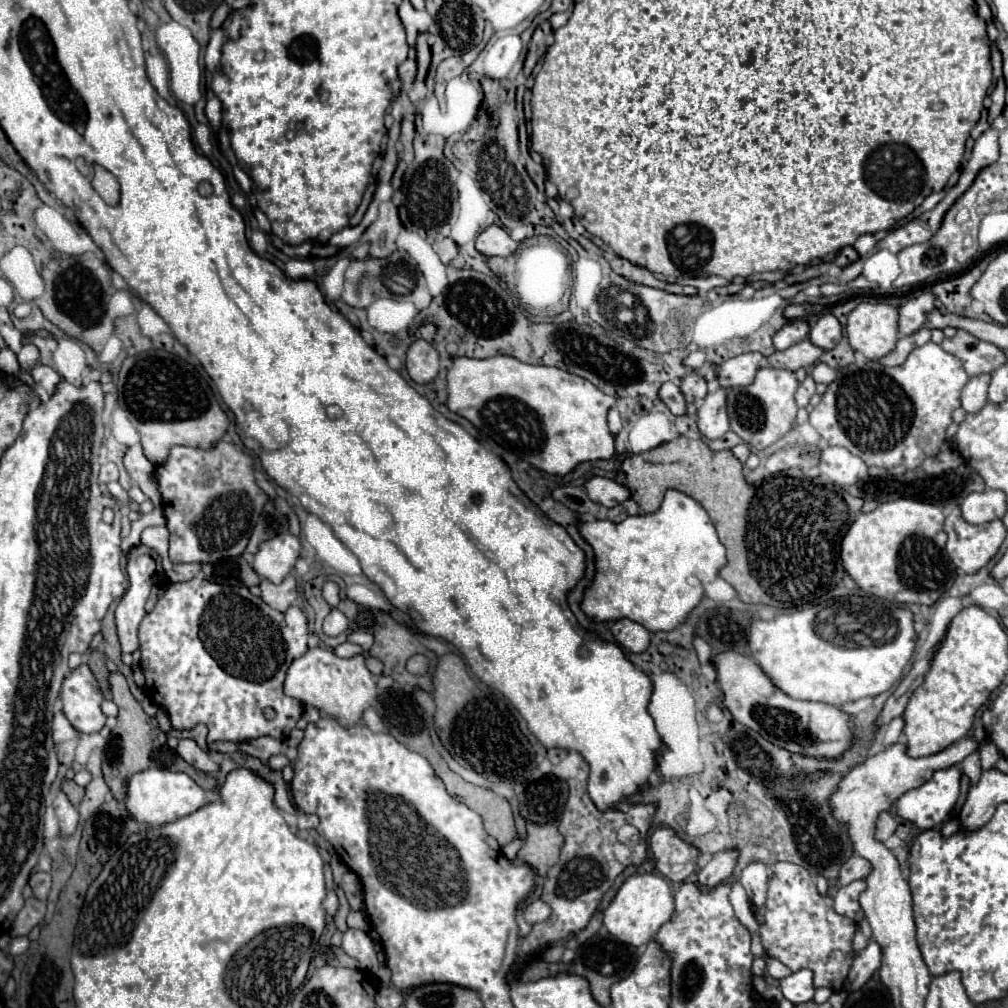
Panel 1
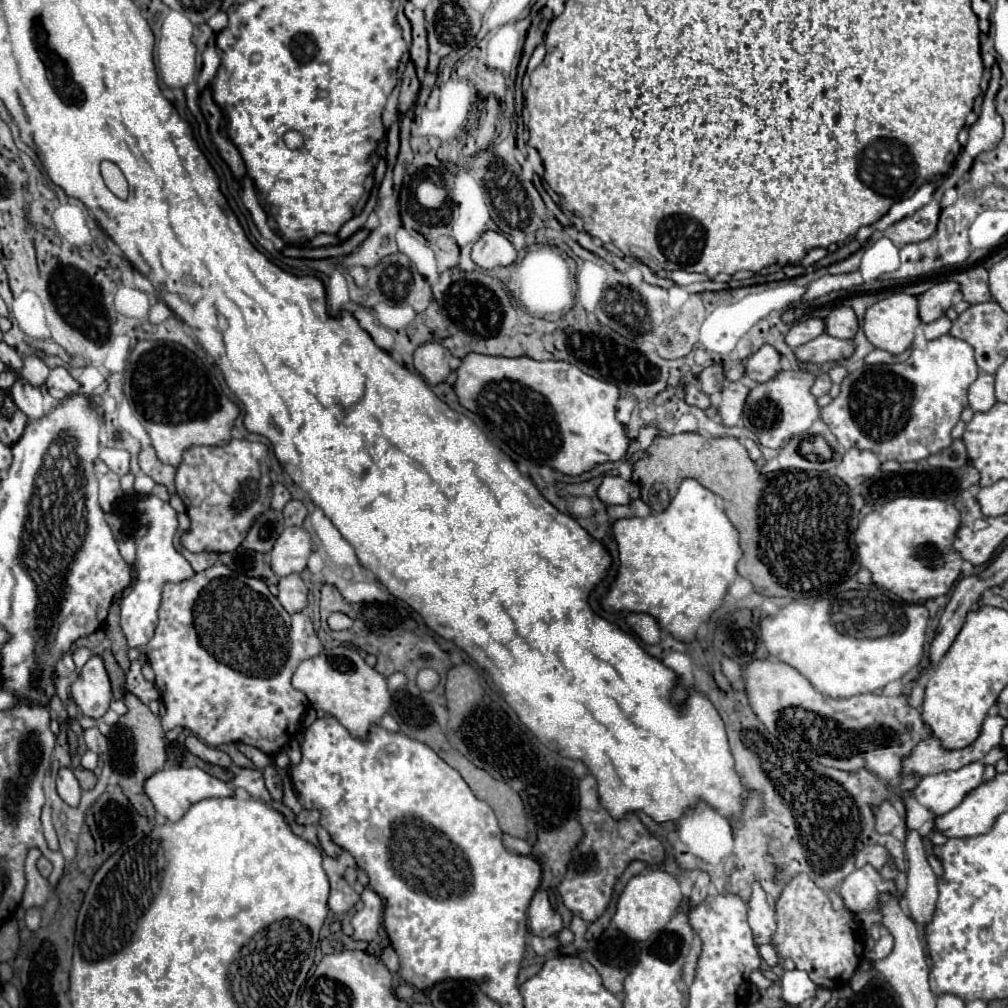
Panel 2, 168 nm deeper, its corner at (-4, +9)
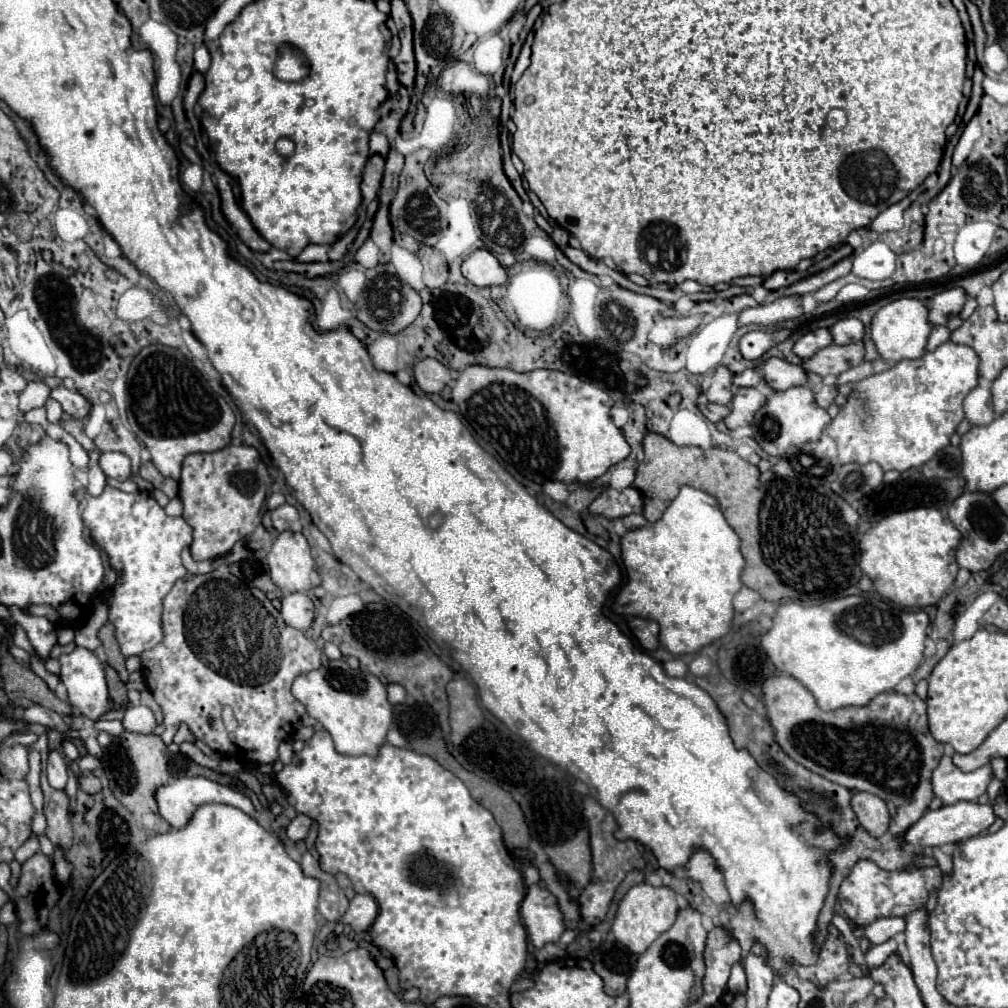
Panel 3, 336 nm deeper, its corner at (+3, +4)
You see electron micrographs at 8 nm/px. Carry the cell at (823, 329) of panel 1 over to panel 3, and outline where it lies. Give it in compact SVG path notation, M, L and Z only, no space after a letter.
M840 318L836 320L836 324L830 328L834 344L852 344L852 342L860 342L864 336L864 324L858 318Z

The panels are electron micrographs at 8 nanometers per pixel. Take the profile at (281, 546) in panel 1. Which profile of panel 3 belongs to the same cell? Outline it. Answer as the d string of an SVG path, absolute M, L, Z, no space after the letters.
M282 532L274 540L274 546L268 554L270 578L284 592L306 592L312 588L310 572L314 560L310 546L300 532Z

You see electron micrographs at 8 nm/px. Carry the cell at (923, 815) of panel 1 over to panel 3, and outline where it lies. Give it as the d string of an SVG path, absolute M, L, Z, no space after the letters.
M948 754L942 756L938 768L932 772L932 790L942 804L956 804L960 800L976 802L984 792L992 778L990 766L982 766L974 772L960 772Z

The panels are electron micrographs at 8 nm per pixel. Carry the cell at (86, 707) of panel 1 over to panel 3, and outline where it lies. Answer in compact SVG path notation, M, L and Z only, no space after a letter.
M74 648L70 654L60 656L60 680L68 690L70 704L80 710L82 716L90 720L98 720L108 710L108 690L106 690L106 678L104 678L104 666L100 660L86 648Z

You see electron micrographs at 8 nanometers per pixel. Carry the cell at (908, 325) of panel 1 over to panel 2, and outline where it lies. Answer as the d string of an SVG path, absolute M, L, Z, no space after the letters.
M943 281L933 285L927 293L919 295L919 315L923 323L931 323L945 315L953 305L953 295L959 291L955 281Z

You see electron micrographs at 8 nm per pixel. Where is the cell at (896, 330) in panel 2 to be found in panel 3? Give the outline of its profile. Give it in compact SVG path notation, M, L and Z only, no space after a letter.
M900 298L900 300L894 300L894 302L882 306L874 314L874 318L870 322L870 336L872 336L872 342L874 342L880 358L900 362L904 358L918 358L926 352L924 346L926 346L930 328L932 326L928 324L928 308L916 298Z

